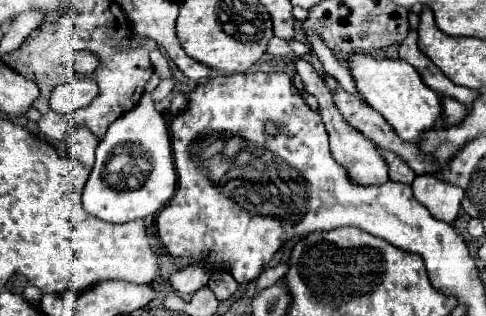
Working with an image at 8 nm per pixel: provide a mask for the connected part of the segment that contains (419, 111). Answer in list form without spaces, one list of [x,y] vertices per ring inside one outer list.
[[[361,53],[351,55],[349,61],[351,61],[349,71],[357,83],[359,93],[367,99],[367,103],[375,111],[379,111],[389,121],[389,125],[397,131],[401,139],[407,141],[419,139],[423,133],[431,131],[435,123],[443,117],[441,97],[435,91],[427,89],[421,75],[409,63],[401,59],[399,61],[375,59],[371,55],[361,55]]]

